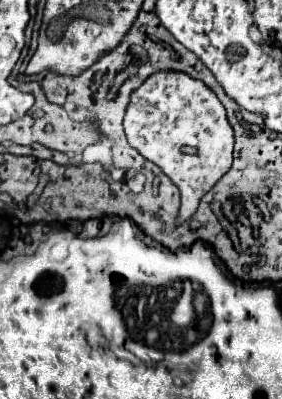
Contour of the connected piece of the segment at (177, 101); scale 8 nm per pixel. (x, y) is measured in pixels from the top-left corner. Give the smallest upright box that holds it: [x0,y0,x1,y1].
[125,73,233,225]

